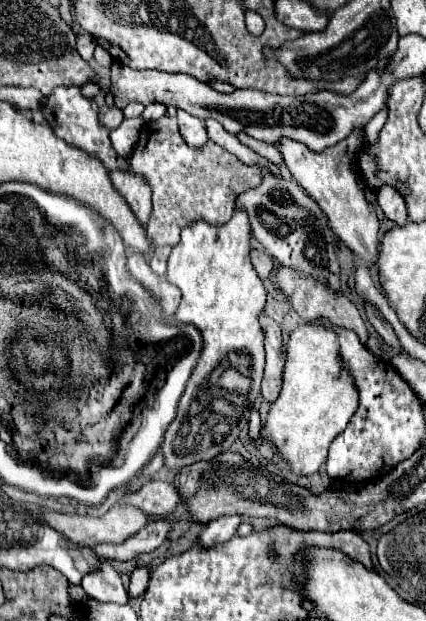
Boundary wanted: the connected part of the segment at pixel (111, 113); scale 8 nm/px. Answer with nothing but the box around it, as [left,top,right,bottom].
[99,107,123,131]

